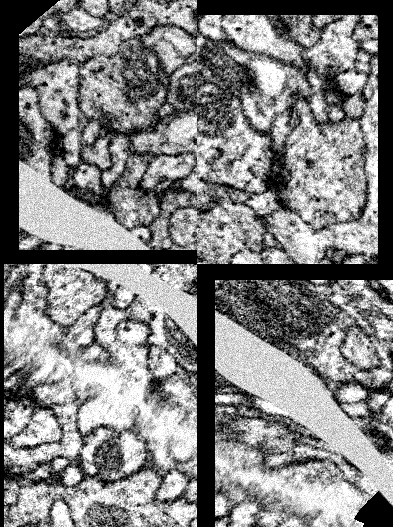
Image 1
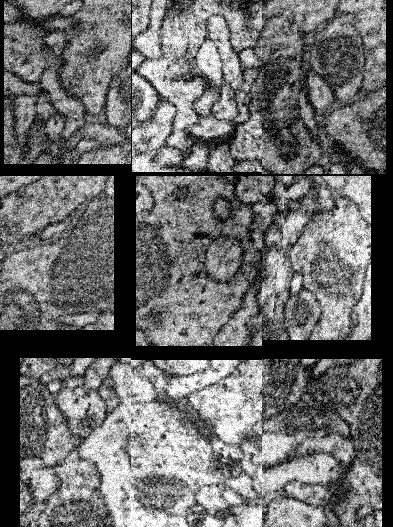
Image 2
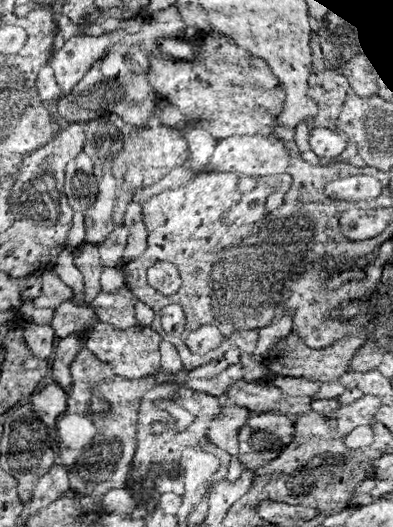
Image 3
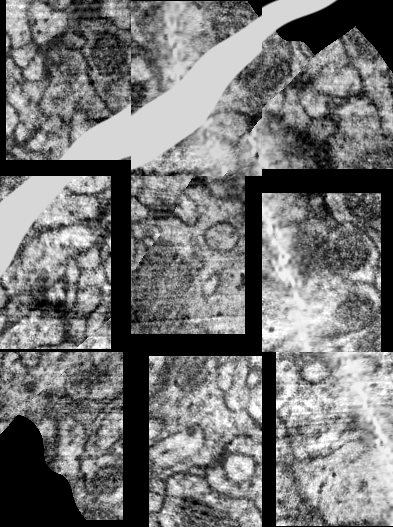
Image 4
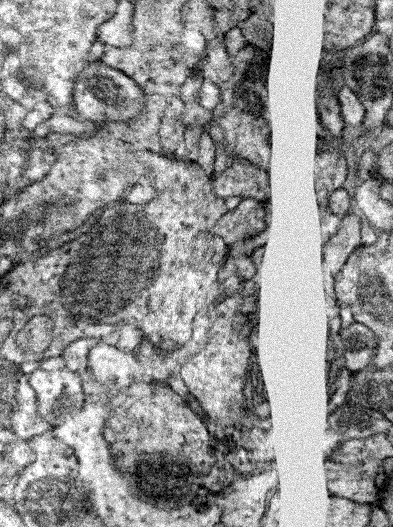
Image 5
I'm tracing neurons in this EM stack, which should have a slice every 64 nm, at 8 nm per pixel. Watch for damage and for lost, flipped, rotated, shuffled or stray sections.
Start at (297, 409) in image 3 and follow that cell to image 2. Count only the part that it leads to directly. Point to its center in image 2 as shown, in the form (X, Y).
(106, 135)

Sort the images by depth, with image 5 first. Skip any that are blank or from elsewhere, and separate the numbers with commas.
5, 2, 1, 3, 4

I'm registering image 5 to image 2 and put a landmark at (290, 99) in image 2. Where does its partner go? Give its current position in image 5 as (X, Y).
(325, 88)

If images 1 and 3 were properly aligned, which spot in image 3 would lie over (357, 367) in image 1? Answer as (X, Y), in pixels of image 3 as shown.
(367, 234)

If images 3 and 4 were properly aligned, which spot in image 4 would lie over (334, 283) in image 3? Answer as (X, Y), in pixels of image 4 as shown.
(109, 367)

